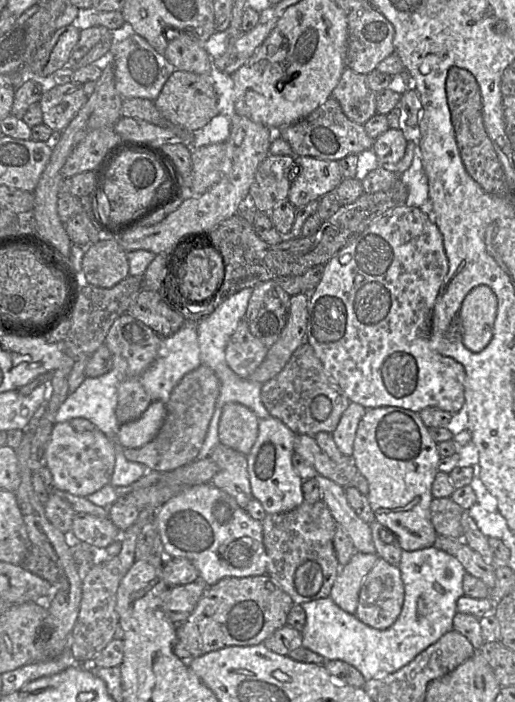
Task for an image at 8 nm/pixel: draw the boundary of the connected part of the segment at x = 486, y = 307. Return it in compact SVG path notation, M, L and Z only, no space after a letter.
M486 285L472 289L460 311L462 339L471 352L482 351L491 341L497 315L497 298Z

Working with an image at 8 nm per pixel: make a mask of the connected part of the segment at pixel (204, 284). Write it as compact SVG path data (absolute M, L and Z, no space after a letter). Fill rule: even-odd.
M206 238L184 241L176 250L177 261L171 267L171 273L177 281L180 294L187 300L199 302L213 297L224 279L224 263L221 253Z

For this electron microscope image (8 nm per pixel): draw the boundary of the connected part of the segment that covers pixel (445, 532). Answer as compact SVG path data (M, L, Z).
M450 497L434 498L430 504L431 522L437 535L462 539L461 516L464 510Z

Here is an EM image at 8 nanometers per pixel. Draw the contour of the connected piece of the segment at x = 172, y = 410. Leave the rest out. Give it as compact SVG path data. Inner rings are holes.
M201 364L187 373L170 394L167 415L156 437L140 448L125 449L125 457L159 472L168 472L194 461L204 444L219 394L220 381L210 367Z

